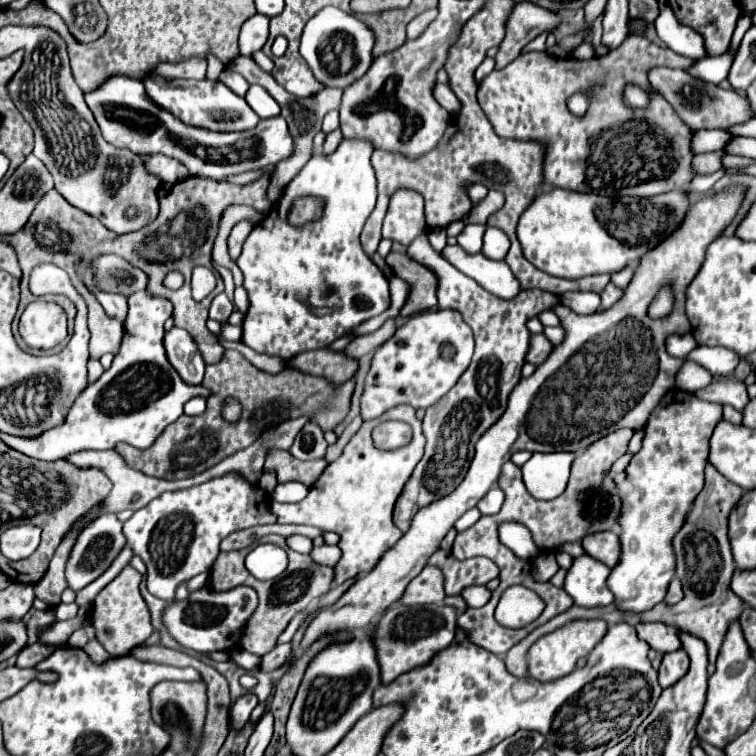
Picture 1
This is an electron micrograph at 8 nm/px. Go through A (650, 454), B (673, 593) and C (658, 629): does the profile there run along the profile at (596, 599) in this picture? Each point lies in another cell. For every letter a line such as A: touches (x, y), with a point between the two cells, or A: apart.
A: touches (609, 586)
B: apart
C: apart

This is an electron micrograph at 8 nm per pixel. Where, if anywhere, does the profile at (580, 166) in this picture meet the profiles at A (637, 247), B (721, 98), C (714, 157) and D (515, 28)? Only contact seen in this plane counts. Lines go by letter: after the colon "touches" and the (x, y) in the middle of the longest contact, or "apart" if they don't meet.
A: touches (617, 195)
B: touches (664, 98)
C: touches (693, 165)
D: touches (508, 63)

